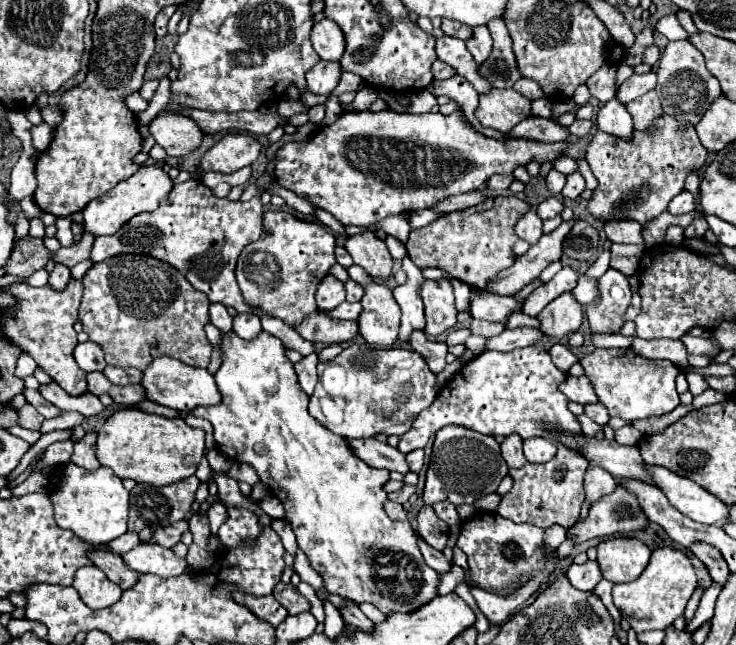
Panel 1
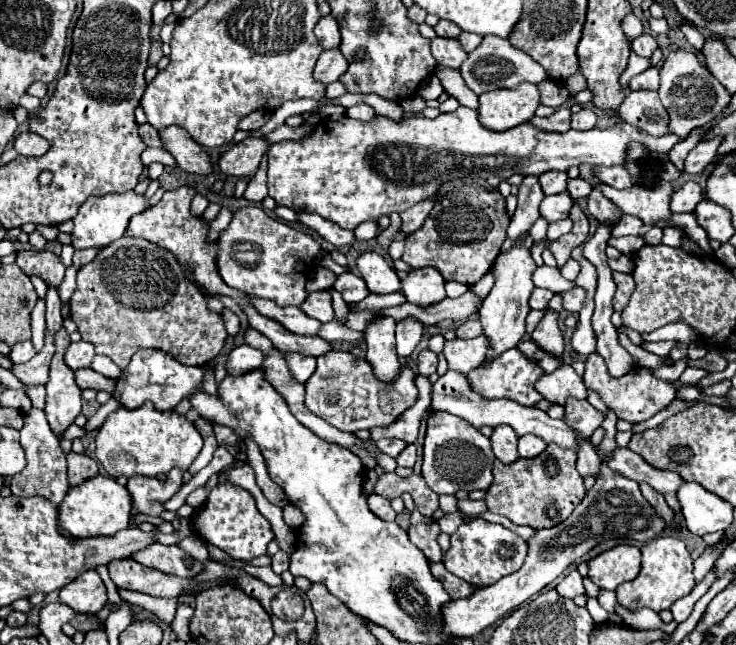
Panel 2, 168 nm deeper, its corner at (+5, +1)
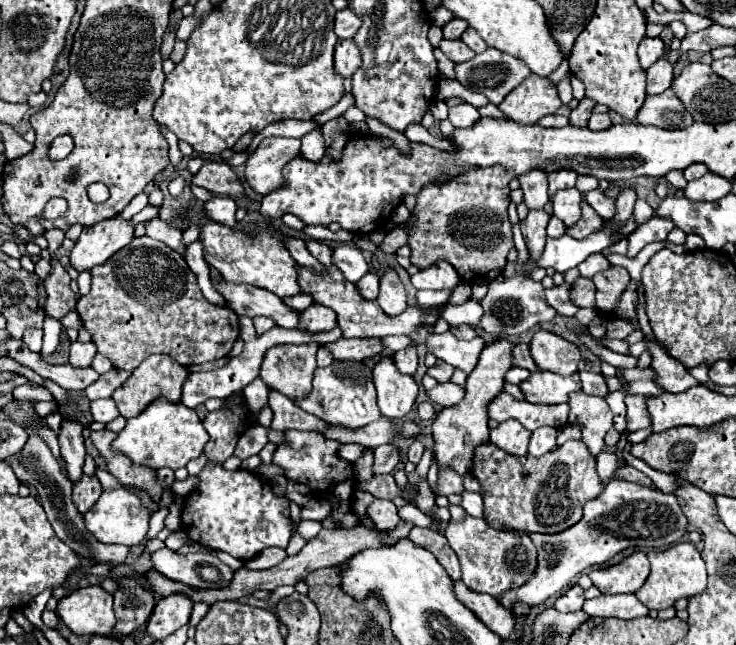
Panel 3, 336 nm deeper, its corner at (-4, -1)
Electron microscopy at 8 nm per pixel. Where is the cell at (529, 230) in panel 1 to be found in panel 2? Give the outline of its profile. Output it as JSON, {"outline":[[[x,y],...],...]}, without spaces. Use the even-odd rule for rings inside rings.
{"outline":[[[524,176],[520,190],[518,190],[518,206],[516,206],[514,218],[510,220],[508,232],[506,232],[508,240],[514,240],[532,228],[532,224],[540,216],[538,206],[542,202],[542,198],[544,198],[544,192],[540,188],[538,176]]]}

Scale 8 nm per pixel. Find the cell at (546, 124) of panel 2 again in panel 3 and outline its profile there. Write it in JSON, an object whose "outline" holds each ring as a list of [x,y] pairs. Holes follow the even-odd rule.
{"outline":[[[583,98],[583,100],[579,102],[579,106],[577,106],[575,110],[571,110],[571,118],[569,118],[571,126],[577,126],[577,128],[587,126],[587,120],[589,120],[589,116],[591,116],[591,108],[593,108],[593,106],[595,106],[593,100]]]}

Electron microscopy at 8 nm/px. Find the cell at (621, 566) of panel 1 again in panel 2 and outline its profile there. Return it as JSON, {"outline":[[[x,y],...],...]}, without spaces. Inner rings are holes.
{"outline":[[[616,546],[588,562],[588,576],[598,588],[616,590],[620,584],[634,580],[640,572],[640,550],[636,546]]]}

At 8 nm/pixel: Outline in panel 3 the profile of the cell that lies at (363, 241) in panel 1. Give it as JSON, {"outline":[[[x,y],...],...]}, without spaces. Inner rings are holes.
{"outline":[[[391,266],[381,274],[377,302],[391,316],[397,316],[407,308],[407,296],[405,296],[403,282],[399,280],[397,270]]]}

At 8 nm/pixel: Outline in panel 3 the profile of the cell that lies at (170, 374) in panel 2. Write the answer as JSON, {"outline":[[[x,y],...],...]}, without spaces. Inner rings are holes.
{"outline":[[[151,354],[149,358],[145,358],[127,378],[127,382],[115,390],[113,400],[117,402],[119,414],[123,418],[133,418],[139,416],[141,410],[145,410],[153,400],[167,398],[169,402],[181,402],[181,392],[183,392],[183,384],[189,378],[189,370],[181,364],[177,364],[171,356],[167,354]]]}

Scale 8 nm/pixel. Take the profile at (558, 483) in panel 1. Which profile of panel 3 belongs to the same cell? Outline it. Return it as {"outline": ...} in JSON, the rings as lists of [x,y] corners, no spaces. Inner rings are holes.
{"outline":[[[569,440],[541,458],[517,458],[495,444],[483,444],[475,452],[473,476],[483,486],[485,520],[493,528],[509,526],[521,532],[541,534],[557,534],[577,524],[583,516],[583,504],[603,488],[595,472],[595,460],[579,440]]]}

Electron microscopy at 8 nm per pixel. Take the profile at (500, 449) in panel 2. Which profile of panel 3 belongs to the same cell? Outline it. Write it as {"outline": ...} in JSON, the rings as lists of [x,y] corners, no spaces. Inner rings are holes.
{"outline":[[[505,420],[495,430],[491,430],[491,442],[513,456],[525,456],[531,432],[523,428],[517,420]]]}

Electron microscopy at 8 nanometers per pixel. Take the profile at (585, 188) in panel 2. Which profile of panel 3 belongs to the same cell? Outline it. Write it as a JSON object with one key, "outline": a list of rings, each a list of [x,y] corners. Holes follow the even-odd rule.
{"outline":[[[589,190],[589,192],[585,192],[583,194],[583,198],[585,198],[585,202],[601,216],[601,218],[611,218],[613,216],[613,208],[615,208],[615,202],[613,200],[609,200],[603,192],[599,192],[599,190]]]}

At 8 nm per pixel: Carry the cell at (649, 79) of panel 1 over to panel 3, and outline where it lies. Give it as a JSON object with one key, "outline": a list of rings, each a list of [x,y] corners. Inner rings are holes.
{"outline":[[[661,56],[649,70],[647,70],[647,94],[661,94],[671,86],[673,80],[673,66]]]}

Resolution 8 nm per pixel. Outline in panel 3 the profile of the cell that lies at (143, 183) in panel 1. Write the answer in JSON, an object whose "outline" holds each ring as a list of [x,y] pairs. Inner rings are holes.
{"outline":[[[121,216],[101,220],[91,228],[83,228],[79,240],[75,242],[75,248],[71,250],[71,264],[79,272],[103,264],[133,240],[133,232],[133,222]]]}

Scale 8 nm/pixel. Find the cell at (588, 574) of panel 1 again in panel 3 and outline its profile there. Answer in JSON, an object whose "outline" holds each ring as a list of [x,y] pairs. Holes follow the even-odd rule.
{"outline":[[[575,584],[575,586],[569,588],[563,596],[559,596],[553,606],[555,606],[559,612],[575,612],[575,610],[581,610],[583,602],[585,602],[585,590],[583,590],[579,584]]]}

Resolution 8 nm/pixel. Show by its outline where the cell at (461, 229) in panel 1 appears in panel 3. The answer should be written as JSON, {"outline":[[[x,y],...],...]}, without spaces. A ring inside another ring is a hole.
{"outline":[[[479,168],[459,174],[445,184],[431,184],[421,190],[413,210],[413,232],[407,242],[411,246],[411,262],[423,270],[437,260],[447,260],[469,284],[495,280],[507,264],[507,252],[513,248],[511,222],[507,216],[511,178],[513,176],[501,172],[501,168]]]}

